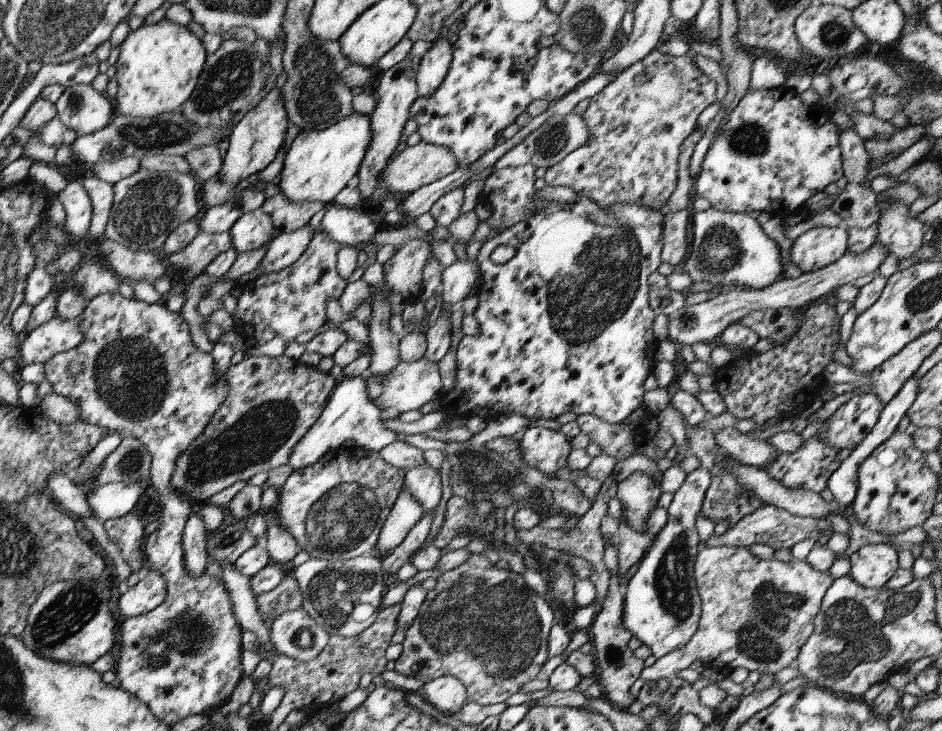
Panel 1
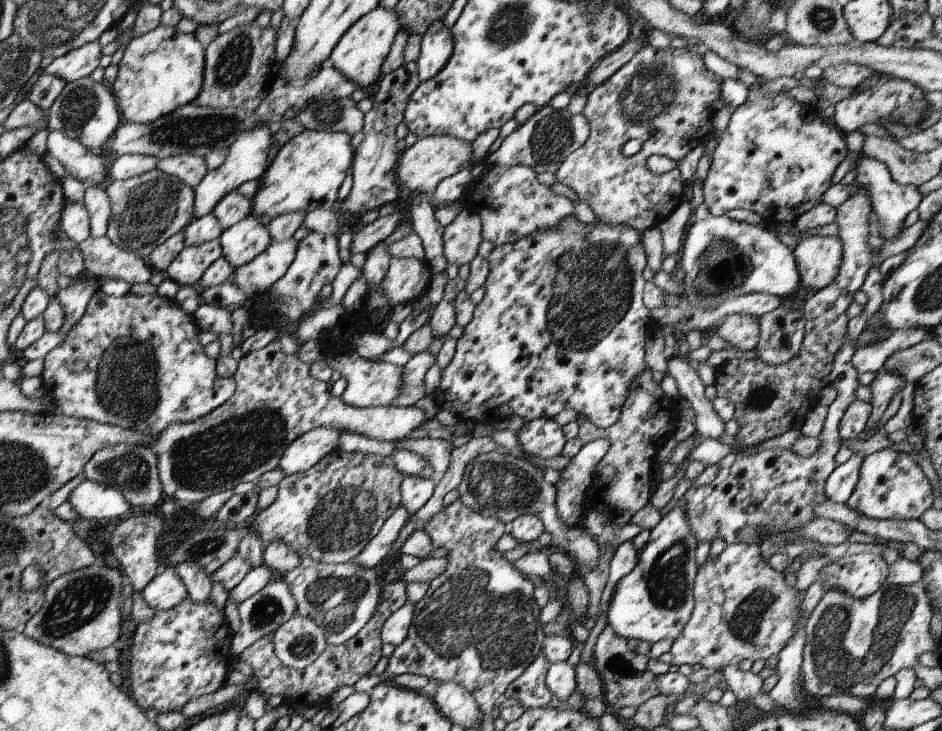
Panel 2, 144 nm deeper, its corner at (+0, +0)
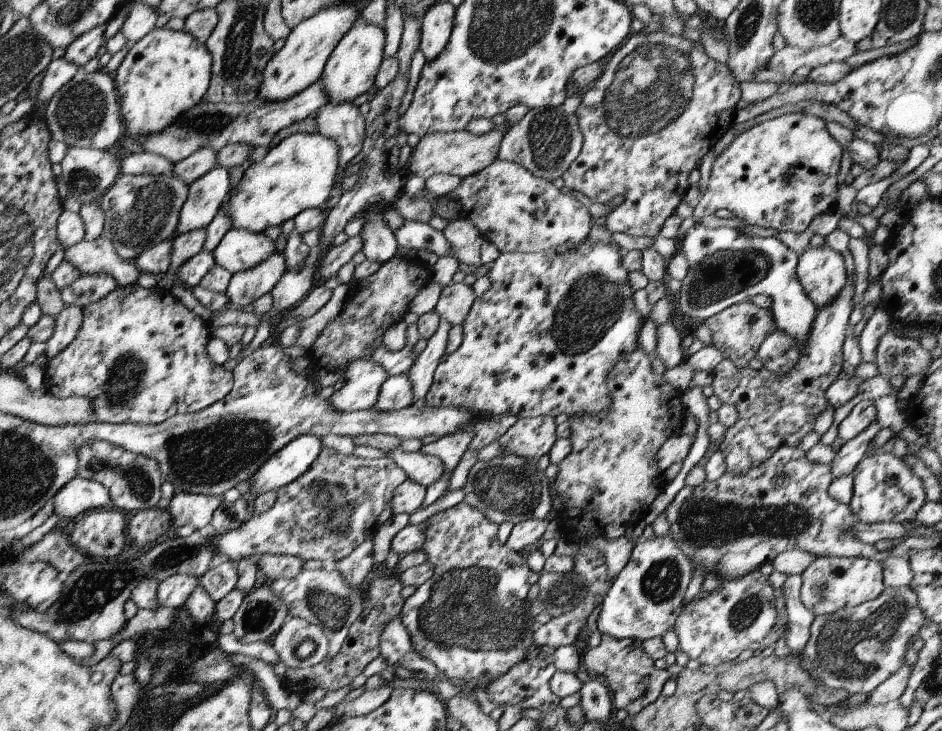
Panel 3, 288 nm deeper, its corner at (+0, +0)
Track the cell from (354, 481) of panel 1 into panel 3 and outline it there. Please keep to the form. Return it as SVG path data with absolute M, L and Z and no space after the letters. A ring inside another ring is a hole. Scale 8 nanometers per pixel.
M321 448L307 472L277 488L277 500L265 514L249 516L239 528L211 538L215 556L227 556L235 564L247 556L295 556L301 562L319 560L323 566L331 566L347 558L359 544L369 542L385 520L393 516L391 496L405 480L407 476L389 456L363 460L353 454L341 456L329 448ZM321 492L327 494L327 506L313 502Z

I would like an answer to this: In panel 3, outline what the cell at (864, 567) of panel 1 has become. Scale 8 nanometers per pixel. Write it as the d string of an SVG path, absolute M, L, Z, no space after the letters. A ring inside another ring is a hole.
M819 556L815 558L803 572L801 572L801 604L813 612L813 616L829 614L837 608L849 606L855 608L863 602L871 602L883 590L883 572L881 564L867 558L829 558Z

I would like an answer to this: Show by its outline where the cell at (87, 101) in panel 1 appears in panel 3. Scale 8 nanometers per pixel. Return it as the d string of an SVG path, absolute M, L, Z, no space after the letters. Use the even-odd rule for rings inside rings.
M79 68L77 74L53 94L43 118L51 134L51 142L61 142L67 148L93 148L107 152L117 148L123 140L123 120L115 80L101 70L87 74Z

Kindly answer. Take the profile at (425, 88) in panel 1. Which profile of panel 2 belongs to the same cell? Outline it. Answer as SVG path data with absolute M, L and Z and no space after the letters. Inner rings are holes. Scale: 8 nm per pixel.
M435 20L421 36L421 52L417 58L419 80L433 78L453 54L453 36L443 20Z

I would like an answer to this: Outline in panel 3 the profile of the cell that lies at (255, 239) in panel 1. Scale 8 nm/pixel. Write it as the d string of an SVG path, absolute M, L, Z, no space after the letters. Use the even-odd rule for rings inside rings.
M231 228L211 254L215 264L233 276L237 272L255 268L273 252L275 242L271 242L263 232L247 232L243 228Z

